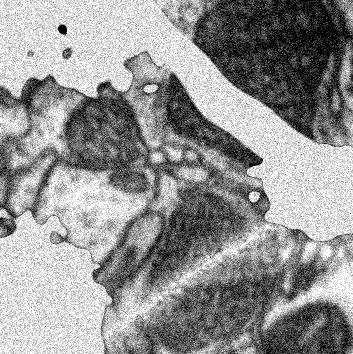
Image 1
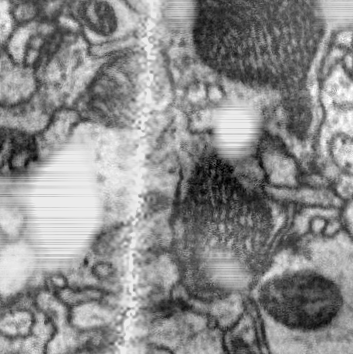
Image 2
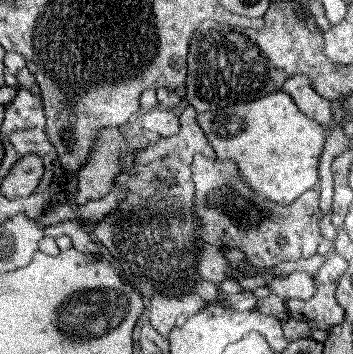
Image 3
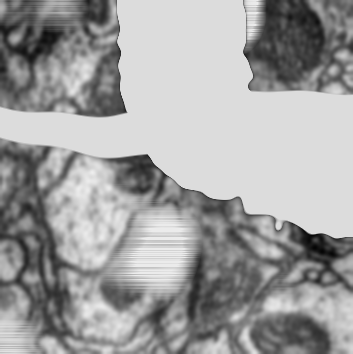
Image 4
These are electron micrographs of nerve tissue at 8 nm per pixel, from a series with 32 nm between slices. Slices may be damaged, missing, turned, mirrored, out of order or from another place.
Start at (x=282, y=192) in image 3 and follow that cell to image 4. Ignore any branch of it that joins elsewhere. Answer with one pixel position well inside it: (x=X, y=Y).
(x=90, y=213)

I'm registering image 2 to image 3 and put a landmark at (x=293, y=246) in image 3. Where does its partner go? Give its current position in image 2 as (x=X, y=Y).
(x=90, y=275)

